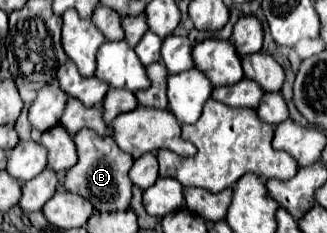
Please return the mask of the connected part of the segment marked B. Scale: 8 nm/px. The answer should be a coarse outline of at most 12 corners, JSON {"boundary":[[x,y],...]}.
{"boundary":[[74,136],[66,190],[96,210],[126,210],[134,158],[112,136]]}

